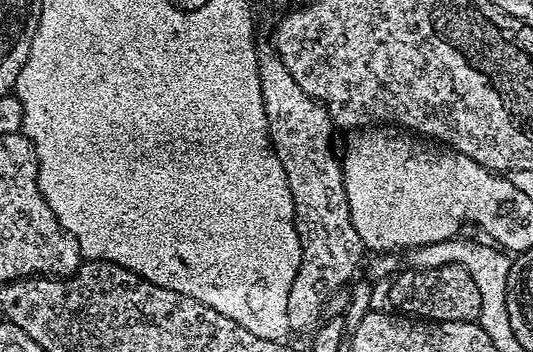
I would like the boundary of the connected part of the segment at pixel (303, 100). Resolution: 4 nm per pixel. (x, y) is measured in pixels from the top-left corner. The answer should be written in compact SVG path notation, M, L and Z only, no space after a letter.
M262 53L258 57L260 89L264 93L264 109L268 113L270 142L274 145L279 161L284 165L284 173L292 189L294 224L302 246L300 269L296 273L296 281L292 281L292 293L288 293L288 325L290 331L296 333L308 330L310 322L325 309L326 302L342 286L345 288L355 278L354 270L357 269L362 255L364 256L364 248L360 233L356 233L352 217L348 213L348 193L344 193L342 164L336 151L334 155L336 128L330 121L330 115L318 100L308 97L308 93L304 93L300 85L296 85L292 73L288 73L281 57L276 53L269 54Z

